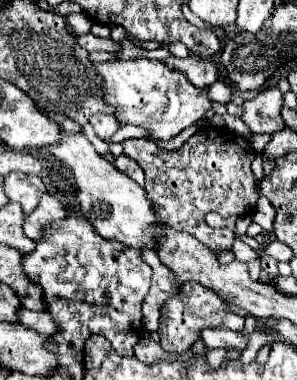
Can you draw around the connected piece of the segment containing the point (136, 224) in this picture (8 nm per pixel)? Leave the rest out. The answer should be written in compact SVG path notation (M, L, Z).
M60 131L62 139L58 145L48 145L46 149L64 165L72 171L74 175L74 187L76 187L76 199L80 203L80 211L84 217L94 225L94 229L106 237L106 239L116 239L128 247L140 249L140 247L154 247L154 239L150 233L144 237L144 227L150 225L160 225L152 211L152 203L146 199L146 193L142 187L132 183L132 179L126 179L124 173L116 171L116 167L108 161L102 159L92 147L92 143L86 139L82 131L70 133L70 131Z

